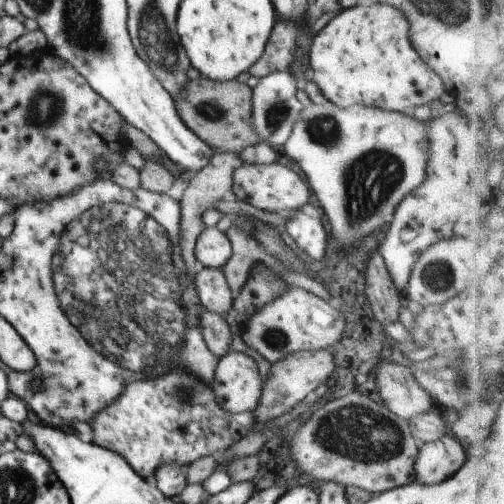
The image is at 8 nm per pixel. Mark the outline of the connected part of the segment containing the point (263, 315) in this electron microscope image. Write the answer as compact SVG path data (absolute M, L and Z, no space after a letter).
M288 286L278 298L249 318L242 340L274 364L289 354L332 349L345 332L344 327L342 311L305 289Z

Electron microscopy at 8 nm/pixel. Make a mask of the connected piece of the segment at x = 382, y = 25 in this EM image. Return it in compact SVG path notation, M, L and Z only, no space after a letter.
M364 1L338 12L313 38L308 58L313 81L330 102L345 109L364 105L402 113L404 108L418 107L432 100L446 98L442 79L420 58L417 50L414 50L409 28L406 14L386 3L369 4Z

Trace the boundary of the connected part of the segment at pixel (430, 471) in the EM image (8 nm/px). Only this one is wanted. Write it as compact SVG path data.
M450 432L419 448L415 477L425 485L435 485L454 476L466 460L461 442Z

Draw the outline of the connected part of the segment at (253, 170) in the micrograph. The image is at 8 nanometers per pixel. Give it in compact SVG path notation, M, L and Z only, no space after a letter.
M278 162L265 165L243 163L234 171L232 182L237 200L244 200L254 208L269 212L298 210L308 203L310 198L310 190L304 179L292 168Z

